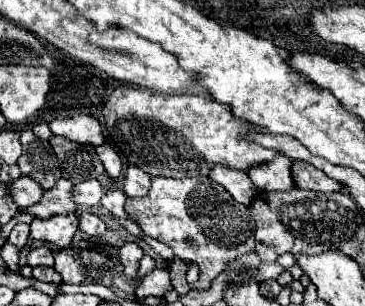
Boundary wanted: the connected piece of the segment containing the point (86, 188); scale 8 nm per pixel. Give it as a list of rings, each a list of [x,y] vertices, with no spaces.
[[[88,179],[72,187],[72,197],[78,207],[96,207],[102,199],[102,185],[98,179]]]

